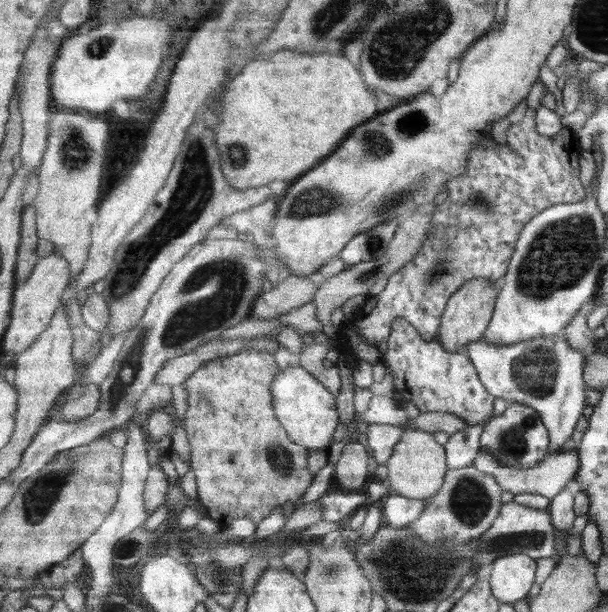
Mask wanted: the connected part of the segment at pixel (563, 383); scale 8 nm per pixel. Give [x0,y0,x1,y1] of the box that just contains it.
[465,333,587,454]

